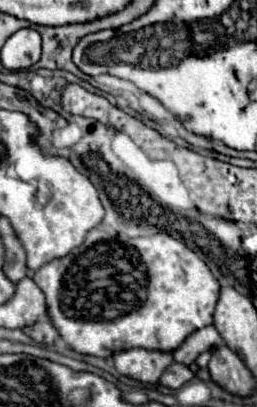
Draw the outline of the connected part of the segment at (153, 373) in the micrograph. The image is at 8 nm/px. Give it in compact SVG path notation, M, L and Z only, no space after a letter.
M127 349L123 353L115 353L113 361L115 361L115 369L121 375L137 379L141 383L159 385L161 375L173 363L173 355L147 351L147 349Z

